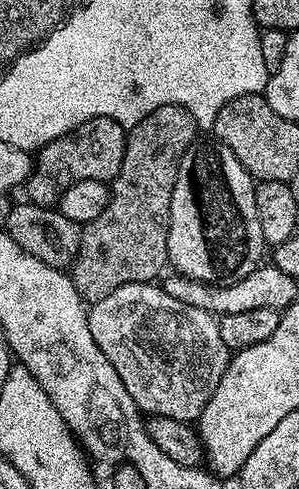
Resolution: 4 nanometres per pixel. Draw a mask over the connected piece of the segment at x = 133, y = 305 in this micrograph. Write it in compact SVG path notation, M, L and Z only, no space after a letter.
M153 282L129 283L112 289L108 297L89 308L88 325L92 329L92 341L96 341L100 353L108 357L112 369L120 373L128 397L132 397L139 411L150 417L172 417L181 423L193 424L201 417L212 393L216 393L216 385L220 385L220 377L224 377L224 369L230 363L232 353L220 337L217 318L204 309L196 309L196 305L184 305L184 301L168 297L164 288Z

